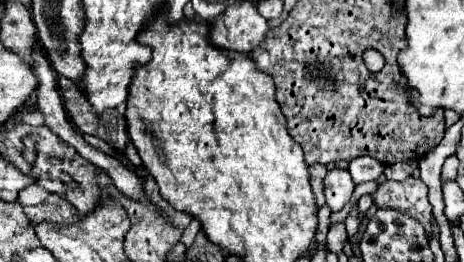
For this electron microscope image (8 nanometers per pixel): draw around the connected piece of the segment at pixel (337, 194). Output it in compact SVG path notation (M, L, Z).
M335 168L325 176L325 198L333 212L339 212L353 196L355 182L349 174L349 170Z

